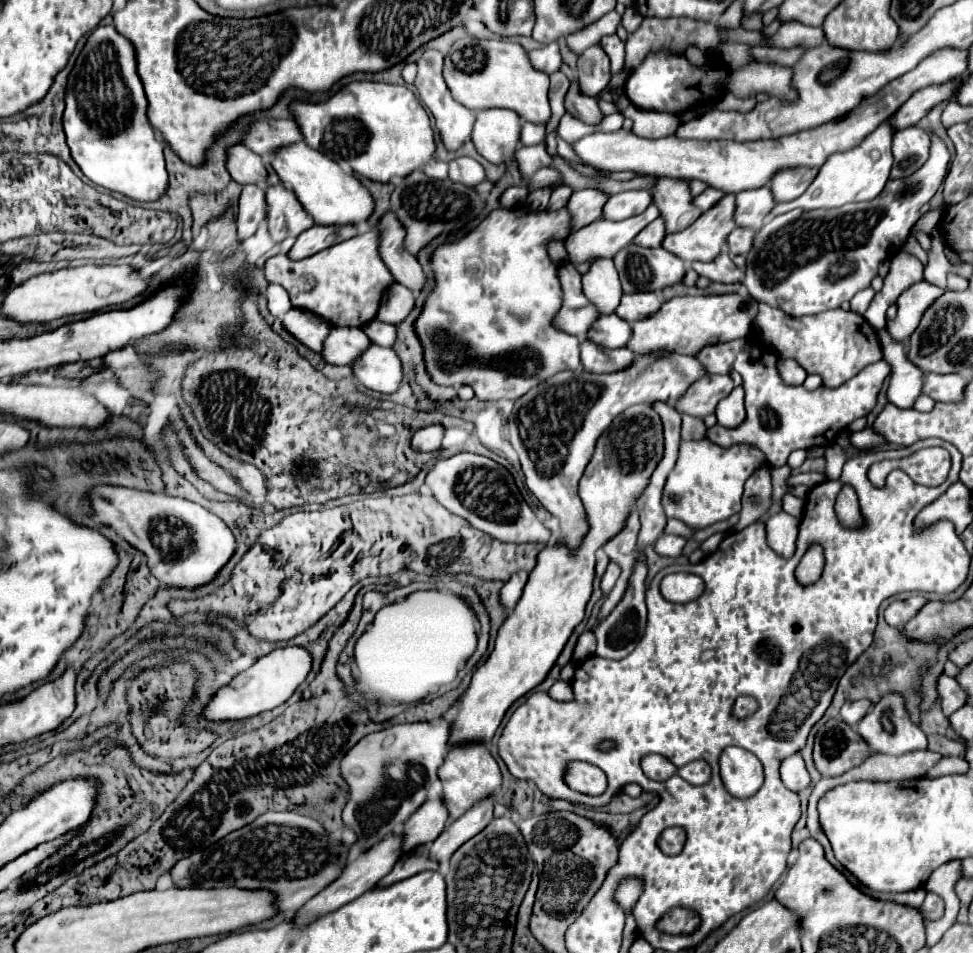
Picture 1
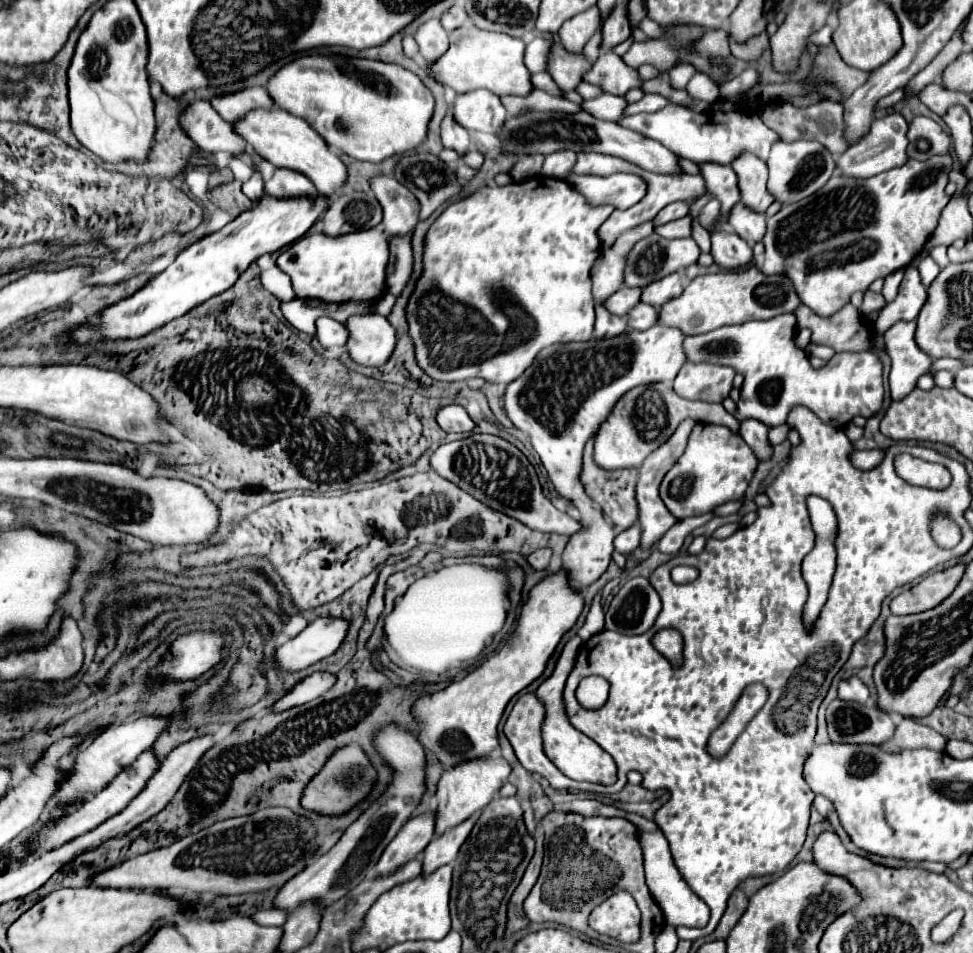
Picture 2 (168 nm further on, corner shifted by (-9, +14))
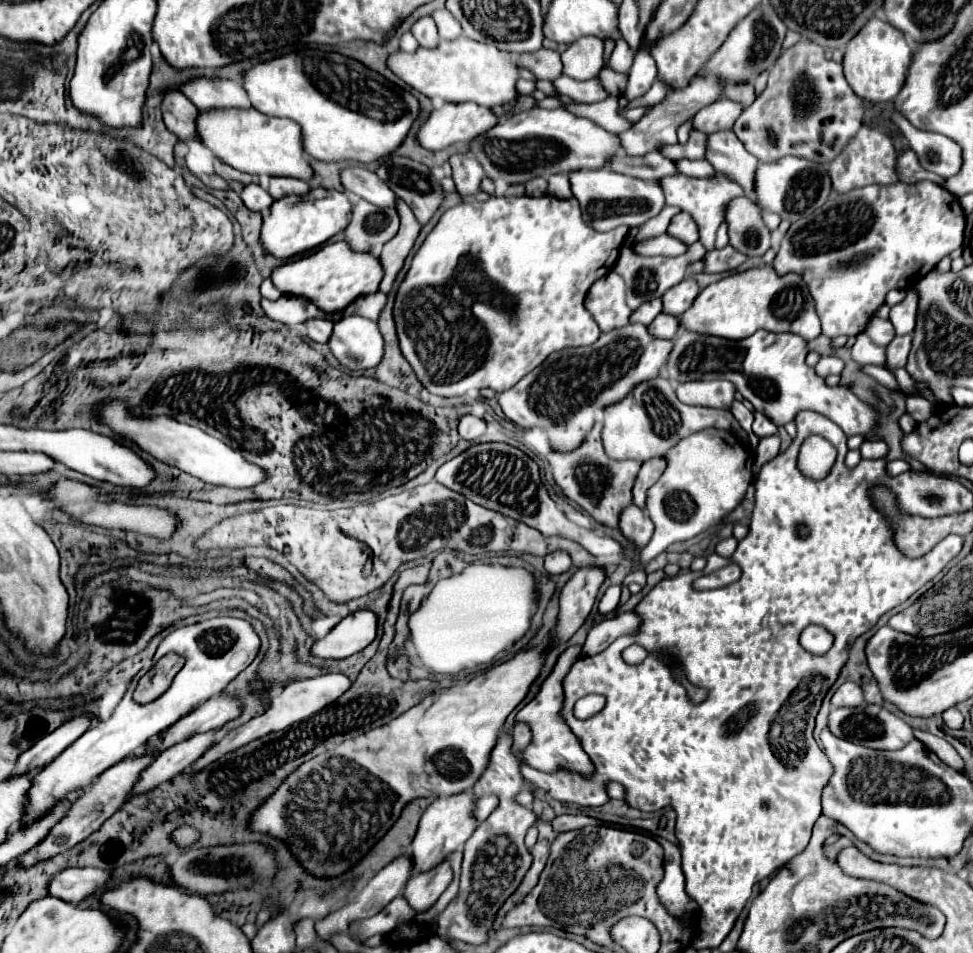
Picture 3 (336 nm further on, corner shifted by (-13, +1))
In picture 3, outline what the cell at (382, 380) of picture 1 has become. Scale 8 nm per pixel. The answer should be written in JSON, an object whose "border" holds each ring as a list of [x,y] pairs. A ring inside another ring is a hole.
{"border":[[[348,315],[334,323],[328,347],[344,367],[370,369],[382,359],[384,339],[374,321]]]}

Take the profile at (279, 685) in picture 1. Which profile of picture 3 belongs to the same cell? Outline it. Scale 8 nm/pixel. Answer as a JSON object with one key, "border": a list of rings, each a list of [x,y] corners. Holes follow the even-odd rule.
{"border":[[[360,609],[344,617],[324,639],[318,639],[312,647],[312,655],[322,659],[344,659],[364,647],[376,637],[378,617],[370,609]]]}

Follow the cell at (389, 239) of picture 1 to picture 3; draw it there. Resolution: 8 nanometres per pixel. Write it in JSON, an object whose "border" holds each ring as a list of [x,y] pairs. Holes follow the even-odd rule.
{"border":[[[346,167],[340,171],[340,183],[348,193],[354,193],[360,199],[366,199],[378,207],[394,207],[394,193],[386,183],[382,183],[376,173],[364,167]]]}

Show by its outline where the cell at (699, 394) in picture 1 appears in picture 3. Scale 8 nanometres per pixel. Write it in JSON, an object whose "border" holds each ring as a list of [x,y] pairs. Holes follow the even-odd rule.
{"border":[[[688,381],[676,387],[676,395],[686,405],[730,409],[736,387],[730,381]]]}

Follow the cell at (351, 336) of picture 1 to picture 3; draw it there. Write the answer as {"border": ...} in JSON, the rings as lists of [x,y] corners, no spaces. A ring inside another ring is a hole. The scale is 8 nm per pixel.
{"border":[[[308,319],[306,321],[306,335],[316,343],[328,343],[332,333],[330,319]]]}

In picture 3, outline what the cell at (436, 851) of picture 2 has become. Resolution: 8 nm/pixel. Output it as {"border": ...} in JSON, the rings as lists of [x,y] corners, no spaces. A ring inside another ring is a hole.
{"border":[[[444,861],[426,873],[414,875],[406,883],[404,899],[414,911],[426,911],[438,901],[438,897],[450,883],[452,883],[452,869],[448,861]]]}

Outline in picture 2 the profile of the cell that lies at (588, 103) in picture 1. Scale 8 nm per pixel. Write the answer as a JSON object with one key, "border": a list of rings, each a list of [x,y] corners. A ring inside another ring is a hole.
{"border":[[[560,42],[552,44],[548,72],[564,92],[576,90],[582,82],[582,74],[586,74],[590,66],[592,62],[584,54],[570,54],[564,46],[560,46]]]}

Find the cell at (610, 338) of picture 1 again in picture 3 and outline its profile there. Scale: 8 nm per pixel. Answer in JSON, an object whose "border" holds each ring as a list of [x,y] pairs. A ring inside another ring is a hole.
{"border":[[[658,315],[654,319],[654,323],[648,327],[650,333],[654,337],[660,337],[660,339],[674,339],[680,331],[680,317],[674,317],[674,315]]]}

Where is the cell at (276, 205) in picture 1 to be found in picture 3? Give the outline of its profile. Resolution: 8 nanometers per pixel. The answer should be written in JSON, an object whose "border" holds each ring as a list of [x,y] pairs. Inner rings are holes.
{"border":[[[270,177],[268,193],[274,199],[282,199],[286,195],[306,195],[310,191],[310,185],[306,181],[294,179],[294,177]]]}

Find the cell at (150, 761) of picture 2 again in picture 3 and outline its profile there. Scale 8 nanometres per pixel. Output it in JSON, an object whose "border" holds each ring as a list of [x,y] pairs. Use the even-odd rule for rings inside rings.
{"border":[[[208,731],[164,749],[156,757],[156,761],[146,771],[142,771],[140,781],[134,785],[132,793],[150,791],[152,787],[158,787],[160,783],[170,781],[174,775],[190,769],[192,763],[196,763],[214,743],[216,743],[216,731]]]}

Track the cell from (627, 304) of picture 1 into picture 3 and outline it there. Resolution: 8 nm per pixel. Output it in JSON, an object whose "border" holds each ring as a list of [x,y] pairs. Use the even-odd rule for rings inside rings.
{"border":[[[688,277],[684,279],[682,283],[674,285],[672,289],[668,289],[662,297],[662,303],[664,303],[664,313],[670,313],[670,315],[678,315],[682,317],[682,313],[694,303],[696,295],[700,293],[700,287],[698,283]]]}

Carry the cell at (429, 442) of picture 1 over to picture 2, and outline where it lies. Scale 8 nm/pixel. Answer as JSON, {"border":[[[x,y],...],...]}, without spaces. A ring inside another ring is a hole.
{"border":[[[458,404],[440,408],[436,414],[436,422],[444,432],[470,432],[474,428],[474,422],[466,414],[466,410]]]}

